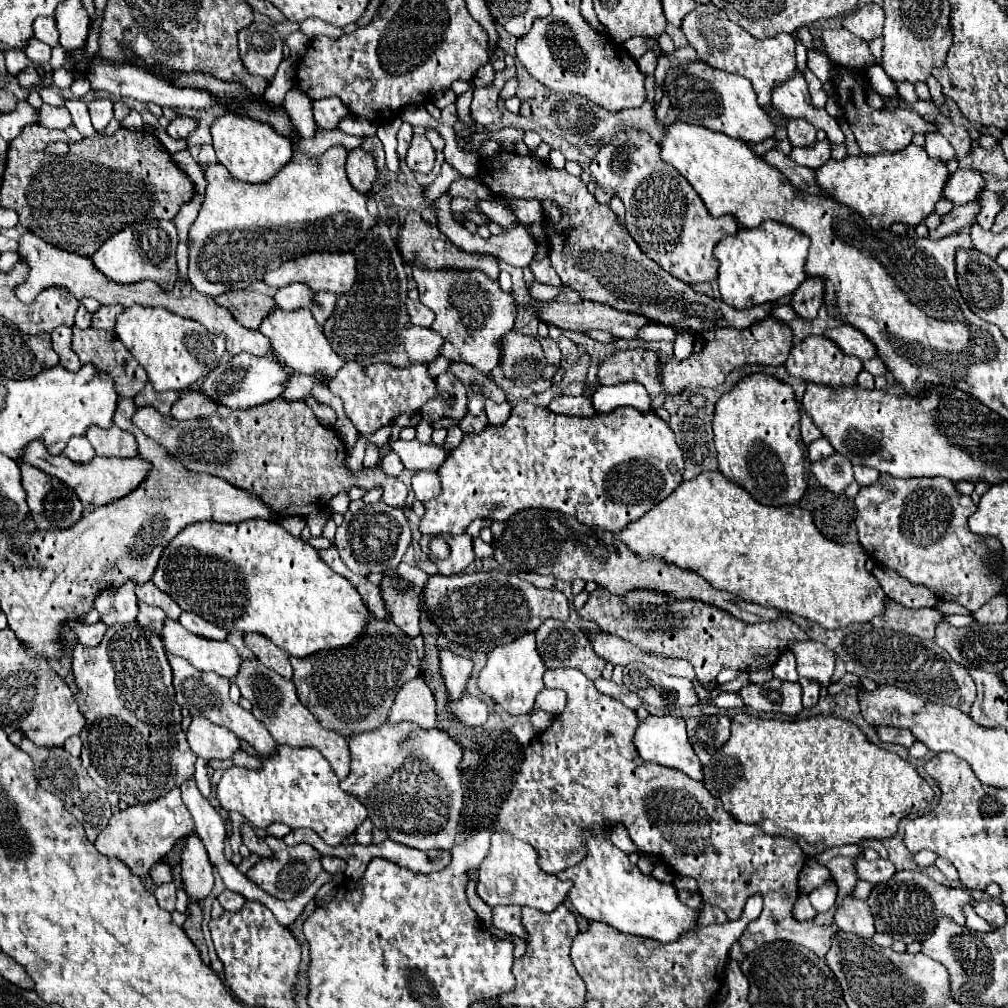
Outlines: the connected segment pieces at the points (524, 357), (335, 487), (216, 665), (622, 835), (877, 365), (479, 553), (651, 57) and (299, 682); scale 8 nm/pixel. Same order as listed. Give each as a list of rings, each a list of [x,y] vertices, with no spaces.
[[[509,330],[507,336],[499,340],[499,364],[505,378],[531,382],[541,378],[541,370],[547,366],[547,360],[543,358],[537,338]]]
[[[275,398],[265,404],[259,404],[255,408],[249,408],[247,412],[231,412],[229,408],[217,408],[215,414],[209,418],[199,418],[199,420],[189,420],[189,422],[177,422],[171,416],[163,416],[155,412],[151,406],[137,408],[131,422],[153,442],[163,446],[167,454],[175,456],[185,468],[191,468],[193,472],[205,472],[211,476],[219,476],[233,484],[235,488],[241,488],[249,494],[255,494],[271,512],[283,516],[309,516],[319,510],[323,510],[329,500],[339,494],[339,492],[349,492],[353,486],[359,486],[363,490],[373,490],[381,488],[383,490],[383,502],[391,508],[409,508],[407,506],[407,494],[409,488],[395,476],[387,476],[377,462],[371,470],[371,478],[355,478],[353,472],[347,470],[345,466],[345,444],[339,438],[339,434],[333,428],[325,428],[319,424],[315,418],[313,410],[303,402],[303,400],[283,400]]]
[[[167,620],[163,626],[163,646],[175,656],[185,658],[197,670],[215,672],[229,680],[237,676],[241,666],[241,656],[233,644],[201,638],[173,620]]]
[[[615,826],[613,830],[611,830],[611,842],[619,848],[619,850],[623,850],[625,854],[633,854],[633,852],[637,852],[637,854],[643,854],[631,840],[629,840],[629,834],[627,834],[627,830],[623,830],[621,826]]]
[[[873,358],[873,360],[869,360],[869,362],[863,362],[863,368],[865,368],[867,372],[871,372],[873,376],[885,376],[885,372],[887,372],[885,364],[883,364],[879,358]]]
[[[473,538],[473,552],[475,552],[475,556],[481,558],[481,560],[493,556],[493,548],[491,548],[491,544],[485,544],[481,538]]]
[[[645,52],[639,60],[637,60],[637,66],[639,66],[639,70],[645,74],[645,76],[649,76],[649,74],[653,74],[653,70],[655,70],[655,66],[657,66],[657,54],[655,52]]]
[[[371,620],[365,636],[351,648],[319,652],[307,660],[291,656],[289,660],[301,704],[307,706],[325,728],[339,732],[345,738],[385,724],[399,688],[419,674],[419,658],[413,638],[403,636],[401,628],[383,620]]]

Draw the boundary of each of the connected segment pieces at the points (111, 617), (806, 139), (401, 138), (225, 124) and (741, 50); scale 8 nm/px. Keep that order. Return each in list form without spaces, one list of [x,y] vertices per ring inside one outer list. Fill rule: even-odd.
[[[125,584],[119,592],[103,592],[99,600],[95,600],[95,610],[101,614],[101,622],[107,626],[113,624],[129,624],[137,618],[137,596],[135,584]]]
[[[785,118],[785,130],[791,146],[811,146],[815,142],[815,128],[807,120]]]
[[[403,122],[401,128],[399,128],[399,132],[397,132],[397,142],[399,142],[397,154],[399,154],[399,158],[405,158],[407,148],[409,148],[409,144],[411,144],[411,136],[413,136],[413,126],[407,124],[407,122]]]
[[[229,112],[213,122],[211,136],[217,160],[231,172],[231,176],[243,182],[271,180],[271,176],[275,176],[275,172],[279,172],[279,168],[283,168],[293,156],[291,140],[279,136],[269,124],[243,120],[243,116],[231,116]]]
[[[713,4],[697,6],[695,12],[687,14],[687,18],[683,18],[681,30],[685,32],[689,44],[695,48],[701,62],[709,64],[711,68],[725,70],[731,74],[739,74],[739,76],[745,76],[747,80],[751,80],[753,90],[757,94],[757,102],[765,112],[769,112],[773,106],[771,104],[773,88],[787,82],[797,70],[797,60],[795,60],[797,40],[795,40],[795,36],[777,34],[773,38],[757,40],[749,32],[745,32],[741,26],[733,24]]]

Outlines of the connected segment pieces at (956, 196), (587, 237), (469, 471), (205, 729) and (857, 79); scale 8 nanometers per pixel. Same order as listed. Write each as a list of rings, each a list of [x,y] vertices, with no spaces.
[[[957,170],[951,174],[943,188],[943,198],[953,204],[969,204],[985,188],[985,180],[975,170]]]
[[[499,152],[493,158],[479,158],[479,176],[481,182],[495,194],[503,198],[535,198],[535,200],[551,200],[559,206],[561,220],[551,222],[545,220],[545,238],[549,242],[549,260],[555,272],[561,276],[563,286],[575,290],[581,300],[591,300],[599,304],[607,304],[611,308],[617,308],[621,312],[641,314],[647,320],[655,324],[663,324],[669,328],[689,328],[693,332],[703,330],[715,330],[715,328],[749,328],[751,324],[763,320],[763,314],[771,312],[769,304],[761,304],[759,308],[743,308],[739,312],[737,308],[727,308],[723,300],[713,300],[705,294],[693,292],[689,284],[683,284],[683,280],[673,278],[671,274],[663,272],[651,258],[647,258],[641,248],[635,244],[635,240],[629,236],[625,226],[619,222],[617,214],[609,208],[609,204],[599,204],[593,194],[587,190],[587,186],[581,182],[581,178],[571,176],[567,170],[555,170],[553,166],[545,164],[541,158],[527,154],[519,156],[517,152]]]
[[[517,402],[507,422],[487,426],[481,434],[465,434],[461,444],[449,452],[439,468],[443,492],[425,502],[421,532],[425,536],[463,534],[475,518],[507,520],[523,508],[547,508],[575,516],[587,526],[599,526],[609,532],[621,532],[629,522],[649,512],[655,502],[667,498],[683,480],[683,454],[673,438],[673,430],[653,410],[639,412],[635,408],[617,408],[611,414],[595,414],[591,418],[575,418],[553,414],[531,402]]]
[[[195,716],[191,726],[185,730],[191,750],[203,760],[231,760],[235,752],[239,752],[241,742],[227,728],[211,724],[207,718]]]
[[[833,68],[831,76],[837,84],[837,94],[839,94],[839,104],[847,116],[847,124],[851,126],[857,144],[863,154],[877,154],[881,150],[887,152],[899,152],[911,144],[913,134],[927,134],[927,132],[937,132],[937,126],[933,122],[923,120],[915,110],[873,110],[867,106],[867,74],[849,70],[849,68]]]

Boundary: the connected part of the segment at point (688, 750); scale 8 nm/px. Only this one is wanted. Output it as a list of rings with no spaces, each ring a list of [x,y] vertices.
[[[647,716],[645,720],[639,720],[639,726],[637,726],[635,736],[633,736],[633,744],[635,744],[635,748],[637,748],[637,752],[643,760],[681,770],[695,780],[701,780],[701,764],[699,764],[699,758],[695,756],[693,748],[689,744],[683,718],[677,718],[677,716]]]

